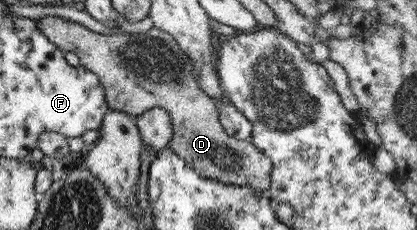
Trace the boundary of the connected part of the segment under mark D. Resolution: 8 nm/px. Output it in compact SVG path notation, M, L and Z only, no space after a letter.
M45 16L36 19L35 23L39 32L41 32L48 39L48 42L54 44L54 46L58 46L59 50L63 54L66 52L75 52L76 56L78 57L80 66L84 67L90 72L93 72L95 76L98 77L99 83L103 88L108 110L119 111L132 116L138 116L142 114L142 112L150 110L150 108L162 108L163 110L166 110L166 112L168 112L168 118L170 118L170 126L172 126L172 139L170 139L170 147L168 147L168 150L172 150L172 152L174 152L178 158L182 158L184 162L200 177L204 179L211 179L217 181L218 183L223 183L224 185L244 185L246 187L250 187L250 189L254 189L254 191L260 191L262 194L265 194L268 191L270 185L270 161L268 158L266 158L266 156L264 156L264 154L262 154L262 152L258 151L251 144L251 142L236 140L234 138L228 137L228 135L224 133L222 126L219 124L219 110L216 102L211 100L210 97L206 96L198 86L196 69L198 64L195 64L195 62L192 62L186 56L186 53L177 45L177 42L170 36L170 34L166 34L165 32L152 27L149 31L140 34L124 32L122 35L106 35L93 32L92 30L89 30L88 28L76 22L57 16Z

